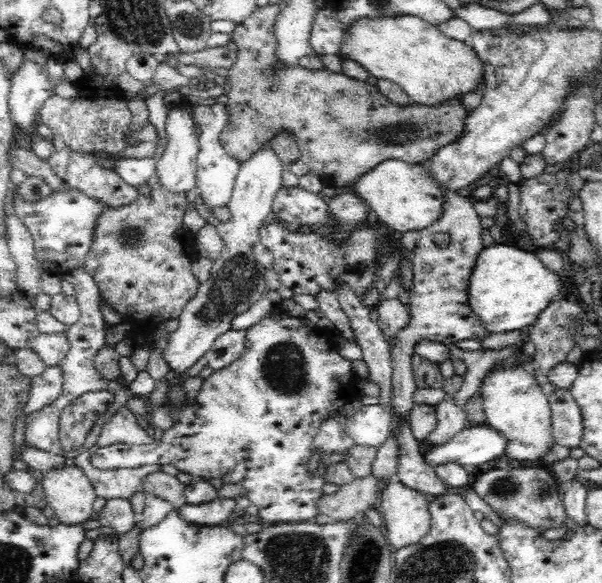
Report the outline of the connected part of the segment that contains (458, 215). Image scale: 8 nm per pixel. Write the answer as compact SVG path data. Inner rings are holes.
M441 184L445 204L443 214L428 227L419 232L420 237L416 242L410 260L413 264L413 284L410 292L410 318L405 328L401 328L396 335L396 342L391 346L391 360L393 363L392 374L392 407L396 414L409 421L409 412L416 403L413 400L416 385L411 357L414 355L414 346L419 340L431 340L445 345L456 344L462 340L485 339L490 332L483 326L481 319L473 312L469 305L469 278L479 252L483 246L483 227L481 217L477 215L474 204L467 198L459 196L457 192ZM435 232L447 232L451 235L451 244L439 248L433 244Z

